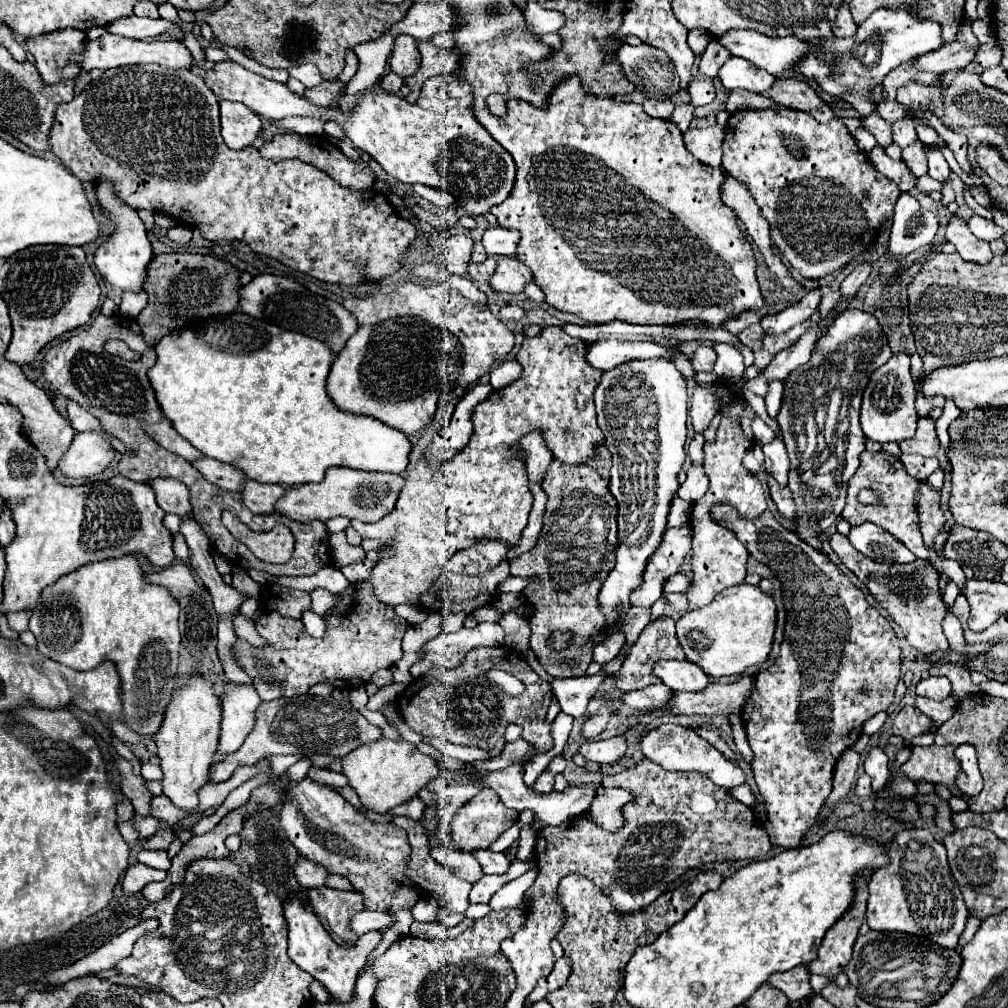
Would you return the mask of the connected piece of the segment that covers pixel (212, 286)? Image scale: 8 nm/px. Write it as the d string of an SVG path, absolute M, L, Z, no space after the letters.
M172 253L172 255L158 255L150 261L146 269L146 285L144 291L148 293L146 309L136 317L146 343L156 345L164 335L174 329L186 327L194 319L206 319L210 315L228 315L238 307L238 271L224 263L222 259L210 255L192 255L192 253Z

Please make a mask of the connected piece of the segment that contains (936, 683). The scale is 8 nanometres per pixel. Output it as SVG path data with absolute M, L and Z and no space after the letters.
M928 677L916 685L916 695L928 697L934 701L942 701L952 695L952 685L946 677Z

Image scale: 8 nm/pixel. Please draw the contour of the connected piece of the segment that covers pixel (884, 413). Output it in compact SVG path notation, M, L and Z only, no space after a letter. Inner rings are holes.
M898 353L872 373L864 389L862 413L860 413L864 435L878 443L888 443L888 441L898 443L898 441L914 437L916 421L918 421L914 401L916 401L916 387L910 377L910 357L906 353Z

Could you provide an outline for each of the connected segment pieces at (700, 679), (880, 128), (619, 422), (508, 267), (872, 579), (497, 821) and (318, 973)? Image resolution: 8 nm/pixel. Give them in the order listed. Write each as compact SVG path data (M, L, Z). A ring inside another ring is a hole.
M656 661L654 675L674 691L702 691L708 683L706 673L690 661Z
M872 113L870 117L864 119L864 125L874 133L874 137L878 139L880 147L886 147L892 143L892 131L890 131L890 123L886 123L878 113Z
M634 359L626 365L618 365L616 369L604 371L602 379L594 391L594 405L598 413L598 427L604 433L604 445L612 453L612 477L610 477L610 493L618 503L618 551L616 551L616 567L604 581L604 587L598 595L600 609L606 613L606 629L594 637L594 645L600 645L612 631L616 631L630 609L630 593L642 583L642 573L648 557L656 551L666 531L666 517L670 509L670 501L678 491L678 471L684 465L684 441L686 441L686 381L676 365L668 359Z
M502 257L490 279L490 285L496 291L522 293L522 289L528 281L532 281L530 267L526 267L522 261L518 261L518 257Z
M838 533L830 537L832 551L840 557L840 561L868 587L870 595L888 611L888 615L900 625L902 633L906 635L908 643L918 649L920 653L934 653L934 651L946 651L948 643L942 633L942 619L946 617L946 607L940 597L938 589L938 571L922 559L916 559L908 565L888 565L888 563L874 563L872 559L866 559L862 553L858 553L850 541Z
M484 789L456 813L452 821L452 841L464 851L490 847L516 821L518 813L504 807L492 789Z
M288 897L284 903L284 917L288 923L288 957L306 973L310 973L314 979L318 979L330 995L338 1003L346 1003L354 997L354 983L358 979L358 971L364 967L370 951L382 941L382 935L378 931L370 931L366 935L358 937L358 943L352 947L342 947L332 941L328 931L322 927L320 919L298 901L298 897Z

